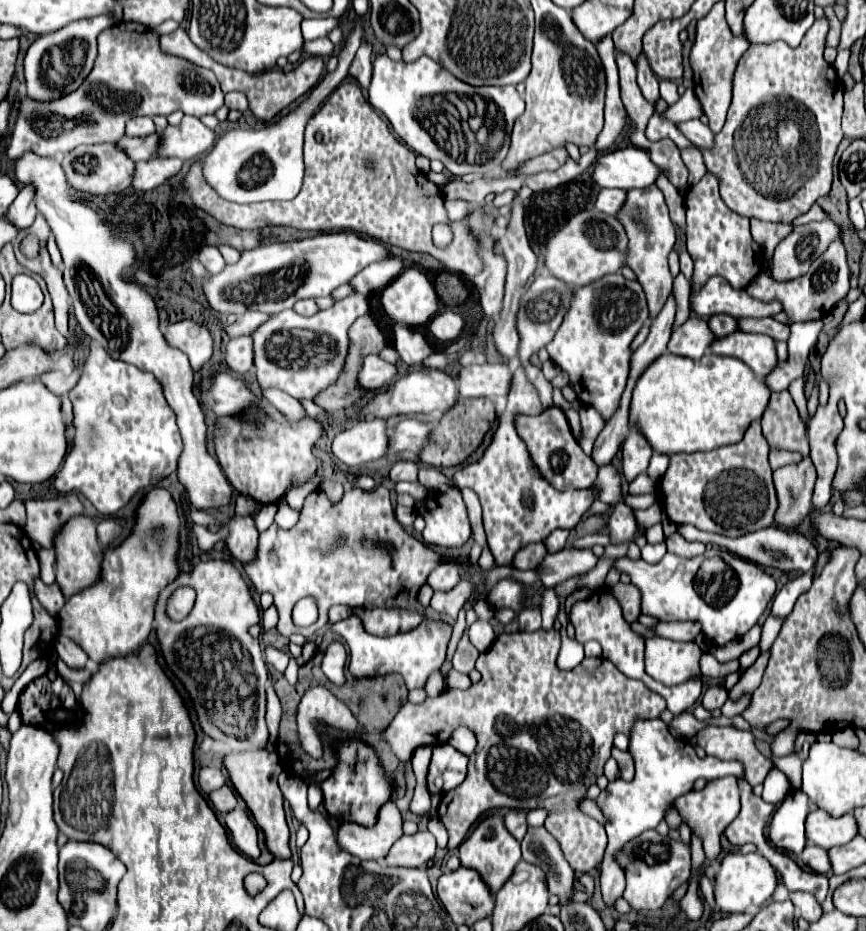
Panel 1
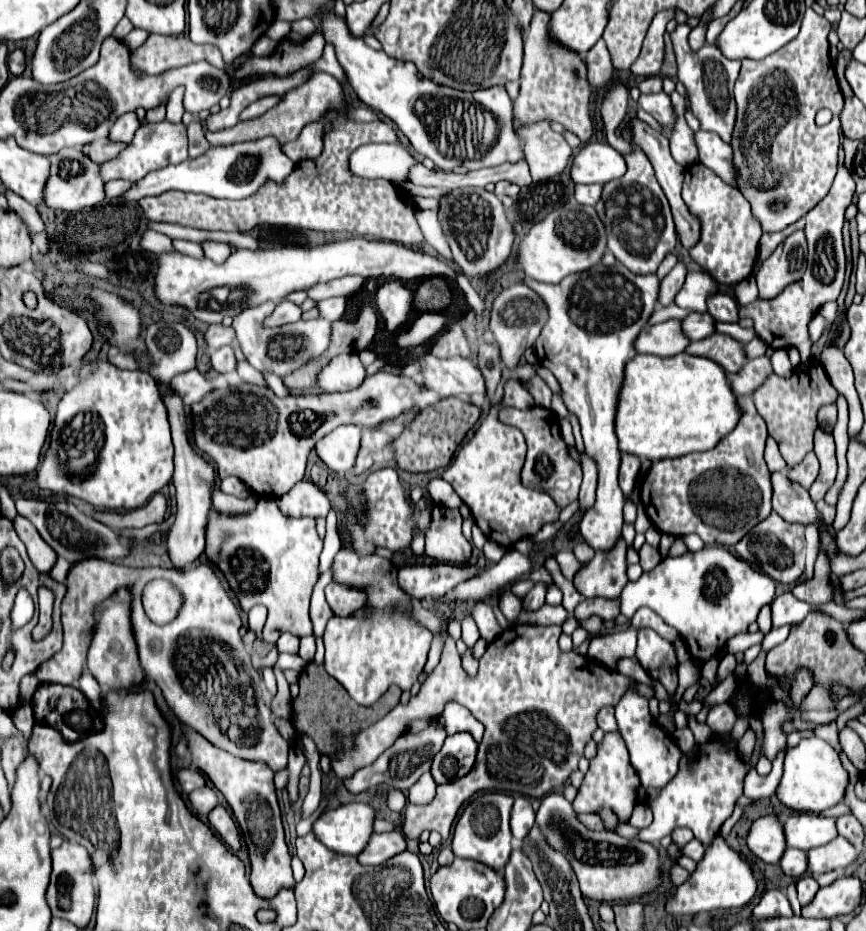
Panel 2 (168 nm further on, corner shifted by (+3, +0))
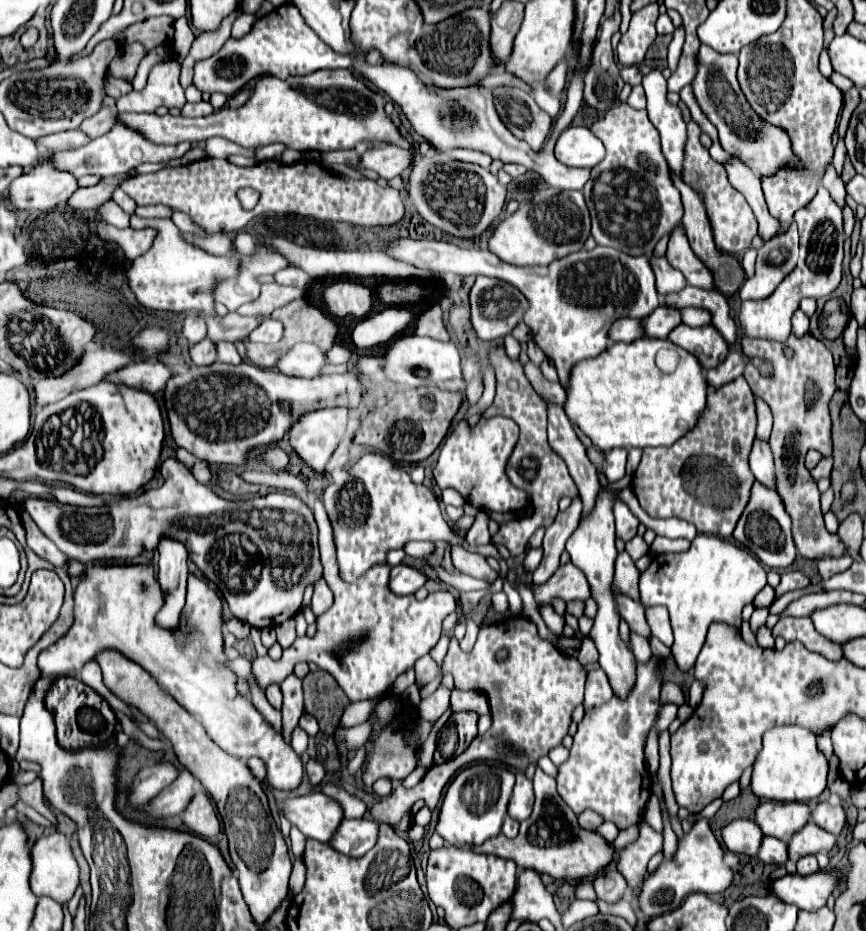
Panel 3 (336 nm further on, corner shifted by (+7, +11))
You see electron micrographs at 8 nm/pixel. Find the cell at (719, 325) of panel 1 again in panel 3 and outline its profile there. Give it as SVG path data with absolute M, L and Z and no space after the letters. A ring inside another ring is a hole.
M658 307L650 317L644 319L644 327L646 327L646 335L648 337L656 337L656 339L666 339L666 335L678 327L680 321L680 311L678 309L670 309L670 307Z

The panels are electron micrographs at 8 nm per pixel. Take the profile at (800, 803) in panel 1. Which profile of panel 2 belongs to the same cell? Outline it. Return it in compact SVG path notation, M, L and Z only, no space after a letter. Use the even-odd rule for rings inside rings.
M762 816L758 818L746 838L750 852L766 864L776 864L780 854L786 850L784 832L780 830L780 820L776 816Z

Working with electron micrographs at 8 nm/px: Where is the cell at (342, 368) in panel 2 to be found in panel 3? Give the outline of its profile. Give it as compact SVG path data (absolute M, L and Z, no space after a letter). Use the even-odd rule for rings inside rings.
M298 343L294 345L280 361L278 361L278 369L284 375L292 375L292 377L318 377L318 373L328 365L328 357L326 351L320 349L318 345L312 343Z

